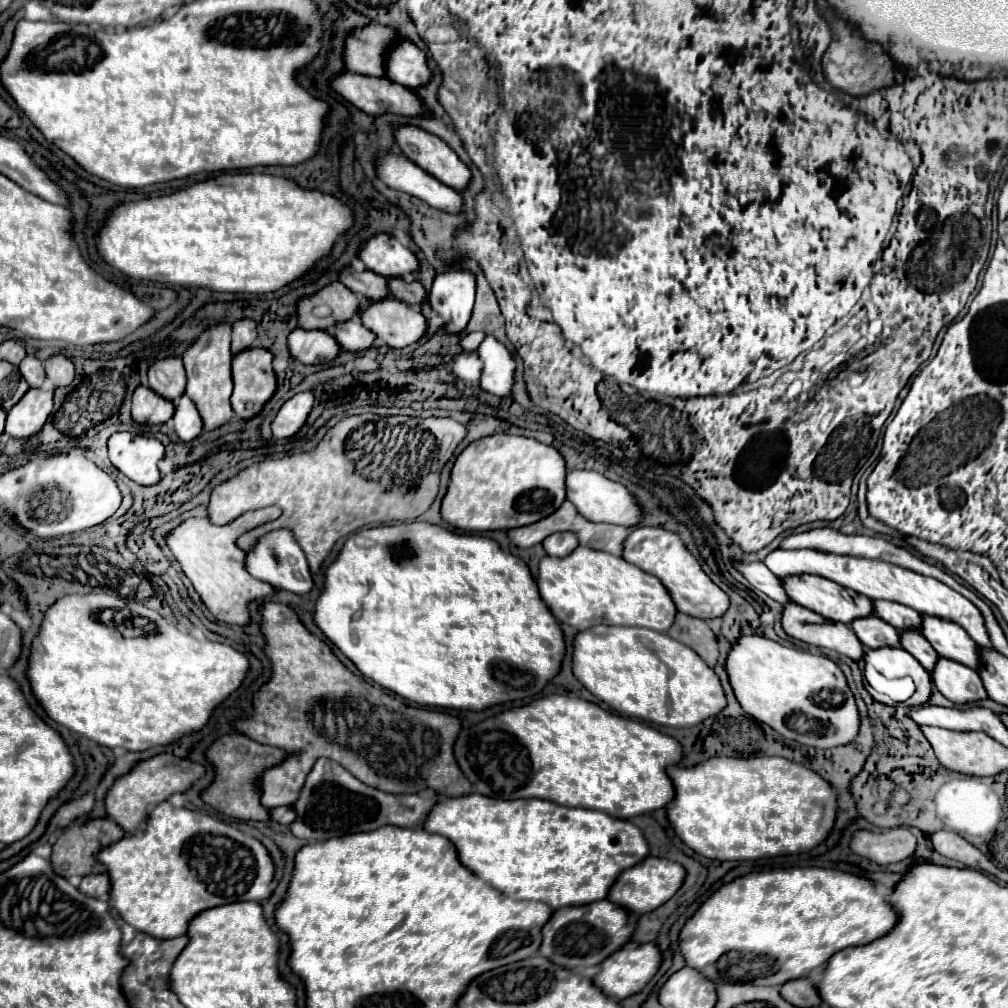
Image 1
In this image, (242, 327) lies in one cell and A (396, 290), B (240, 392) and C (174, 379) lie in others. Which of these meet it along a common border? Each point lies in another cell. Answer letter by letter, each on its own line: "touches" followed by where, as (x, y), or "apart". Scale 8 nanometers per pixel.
A: apart
B: touches (243, 349)
C: apart

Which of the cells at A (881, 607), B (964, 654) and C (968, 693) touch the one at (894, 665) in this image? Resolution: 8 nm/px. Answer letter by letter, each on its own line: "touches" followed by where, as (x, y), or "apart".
A: apart
B: apart
C: touches (931, 680)

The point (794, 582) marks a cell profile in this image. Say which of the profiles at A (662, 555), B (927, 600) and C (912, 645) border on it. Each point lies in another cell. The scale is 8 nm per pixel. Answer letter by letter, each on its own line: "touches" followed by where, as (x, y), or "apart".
A: apart
B: touches (832, 581)
C: apart

